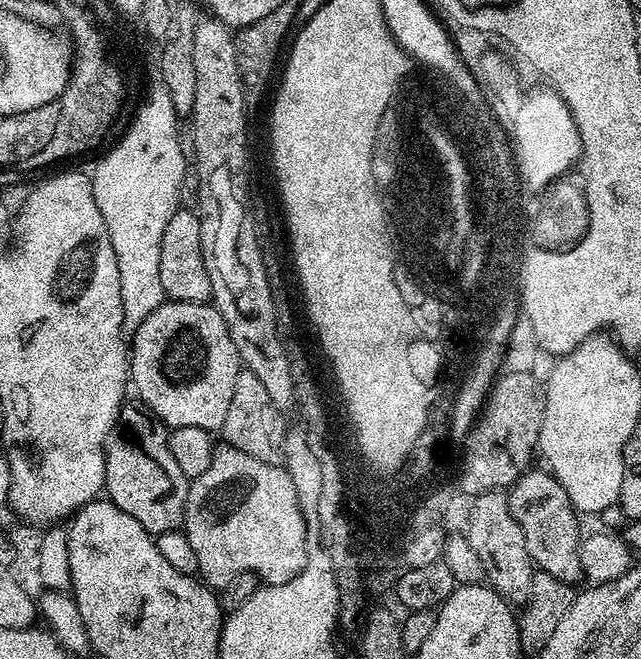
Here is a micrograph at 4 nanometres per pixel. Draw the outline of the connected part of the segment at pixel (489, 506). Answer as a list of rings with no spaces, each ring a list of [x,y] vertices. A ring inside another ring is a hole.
[[[503,491],[482,493],[474,512],[472,512],[470,533],[466,538],[482,561],[489,587],[492,587],[508,603],[524,603],[533,586],[534,565],[526,550],[524,532],[518,522],[514,520],[507,495]]]

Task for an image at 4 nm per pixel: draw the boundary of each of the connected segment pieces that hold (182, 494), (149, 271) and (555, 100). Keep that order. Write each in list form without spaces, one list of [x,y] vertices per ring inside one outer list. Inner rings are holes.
[[[139,402],[125,403],[116,419],[116,427],[108,437],[108,447],[104,450],[104,487],[107,499],[111,500],[118,510],[126,510],[134,522],[138,522],[147,532],[159,534],[177,531],[184,523],[184,507],[188,497],[189,479],[174,462],[168,445],[169,429],[148,409]]]
[[[149,83],[143,100],[144,105],[137,110],[132,125],[125,130],[124,137],[117,142],[116,148],[110,149],[97,162],[96,169],[90,172],[94,202],[98,204],[98,210],[102,210],[102,222],[106,222],[106,230],[110,234],[110,242],[118,258],[124,326],[129,333],[136,332],[138,326],[142,326],[142,322],[146,322],[146,318],[150,318],[150,314],[158,310],[160,304],[165,303],[162,278],[158,278],[158,258],[162,254],[162,234],[166,231],[166,222],[170,222],[177,208],[181,207],[180,188],[186,175],[186,153],[173,128],[172,116],[176,112],[170,98],[170,90],[164,83]]]
[[[543,87],[529,91],[522,110],[510,120],[515,161],[525,185],[531,189],[543,188],[553,177],[566,174],[581,155],[580,135],[572,112],[555,89]]]

